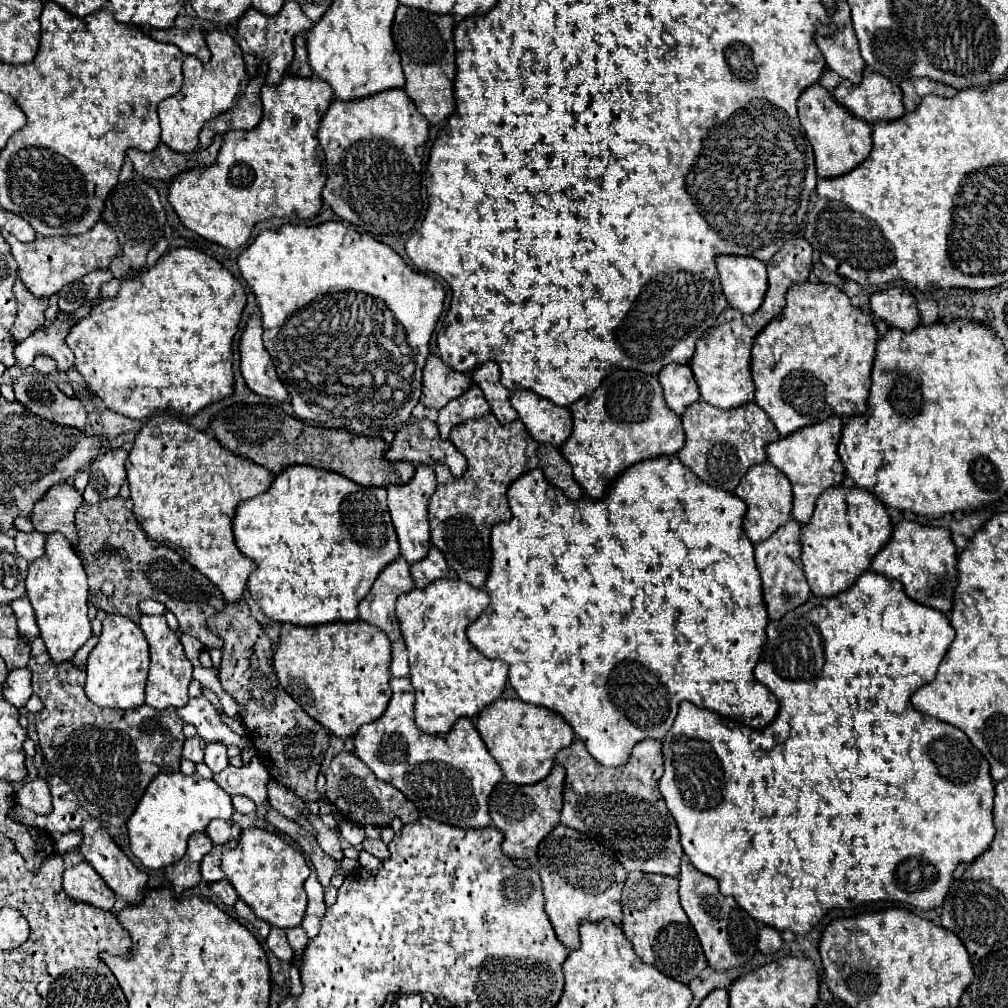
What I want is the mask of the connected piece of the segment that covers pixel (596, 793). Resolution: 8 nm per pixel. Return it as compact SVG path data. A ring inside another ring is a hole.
M581 740L563 748L557 764L565 768L563 786L563 810L561 824L589 834L619 858L627 872L655 872L665 876L677 876L677 864L683 856L679 844L679 830L669 814L657 784L663 776L663 758L659 740L641 740L635 744L629 762L617 768L605 768L595 762L585 750Z

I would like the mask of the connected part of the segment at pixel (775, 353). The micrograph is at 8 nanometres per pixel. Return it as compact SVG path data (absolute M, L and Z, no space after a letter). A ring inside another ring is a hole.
M799 282L787 290L787 304L781 316L773 318L757 336L751 350L751 374L755 382L755 404L759 404L781 436L803 426L817 424L829 416L855 416L867 410L871 366L875 360L877 330L871 316L855 308L849 296L823 282Z

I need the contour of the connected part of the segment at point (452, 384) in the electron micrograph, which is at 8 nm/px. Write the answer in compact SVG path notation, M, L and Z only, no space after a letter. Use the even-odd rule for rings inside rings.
M429 354L423 368L421 404L427 408L441 410L449 400L461 396L469 388L469 384L471 378L467 374L451 370L443 364L439 356Z

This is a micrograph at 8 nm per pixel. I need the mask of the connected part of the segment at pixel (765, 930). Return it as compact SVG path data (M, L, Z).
M761 926L759 928L759 940L757 940L757 948L763 952L763 954L771 954L771 952L777 952L781 948L783 940L781 940L781 934L771 928L771 926Z

